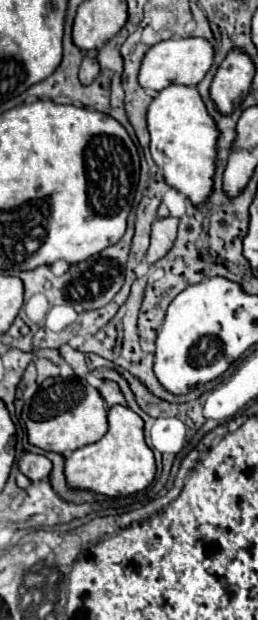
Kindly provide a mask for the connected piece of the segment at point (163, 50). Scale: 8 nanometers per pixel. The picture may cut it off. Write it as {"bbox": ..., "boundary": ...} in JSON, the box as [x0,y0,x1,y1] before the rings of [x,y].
{"bbox":[139,37,213,91],"boundary":[[[187,37],[187,39],[167,39],[157,45],[153,45],[145,57],[143,65],[139,71],[139,85],[143,89],[153,89],[161,91],[169,87],[171,83],[181,83],[181,85],[197,85],[205,73],[211,69],[213,61],[213,47],[209,45],[207,39],[203,37]]]}

